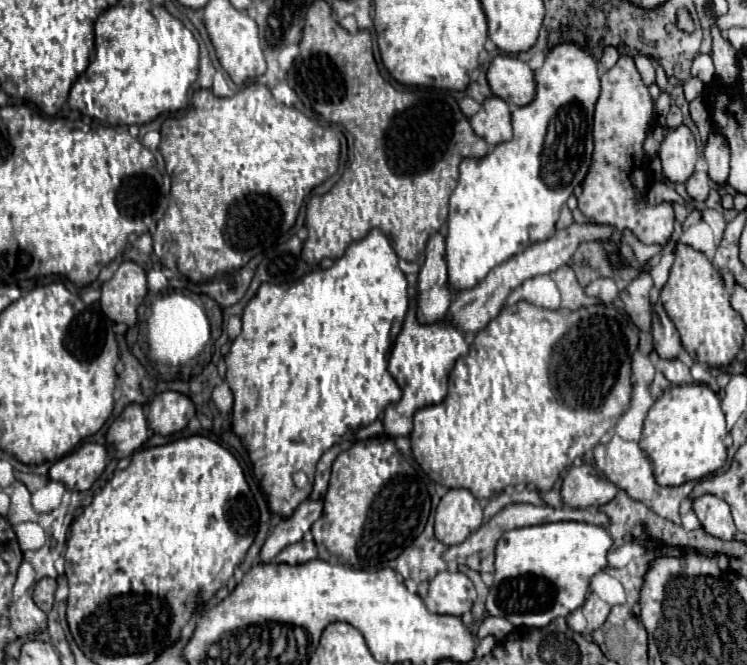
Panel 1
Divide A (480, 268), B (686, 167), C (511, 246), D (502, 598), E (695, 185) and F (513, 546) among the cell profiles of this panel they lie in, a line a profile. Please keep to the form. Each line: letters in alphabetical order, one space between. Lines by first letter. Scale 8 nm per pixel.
A C
B
D F
E

